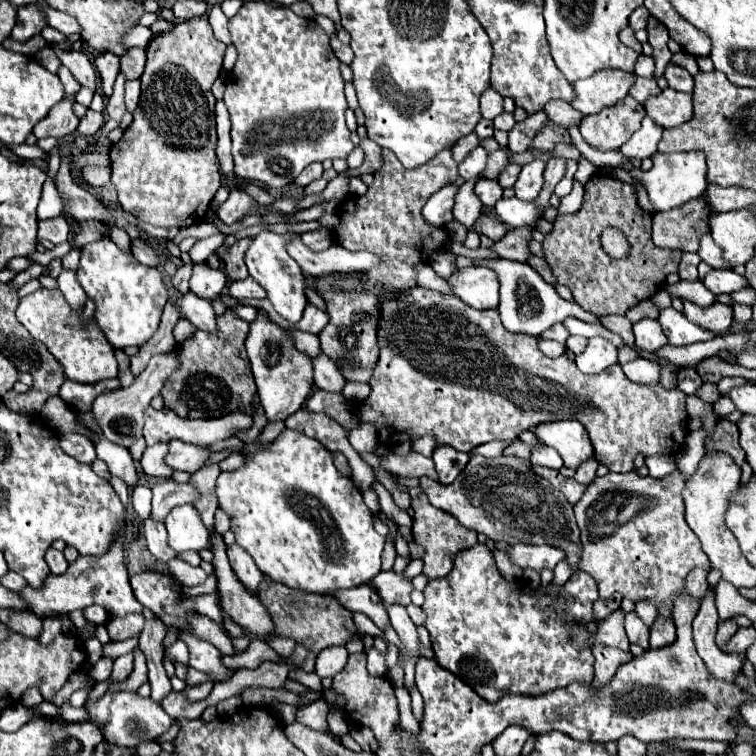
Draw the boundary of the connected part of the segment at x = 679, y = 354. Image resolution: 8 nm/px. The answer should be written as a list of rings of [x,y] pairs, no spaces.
[[[740,332],[740,334],[728,334],[728,336],[716,336],[710,342],[698,342],[698,344],[690,344],[690,346],[670,346],[666,344],[664,348],[660,348],[656,352],[658,358],[666,358],[668,362],[672,362],[678,368],[694,368],[700,360],[716,356],[722,348],[732,348],[732,350],[742,350],[744,344],[748,342],[748,334]]]

